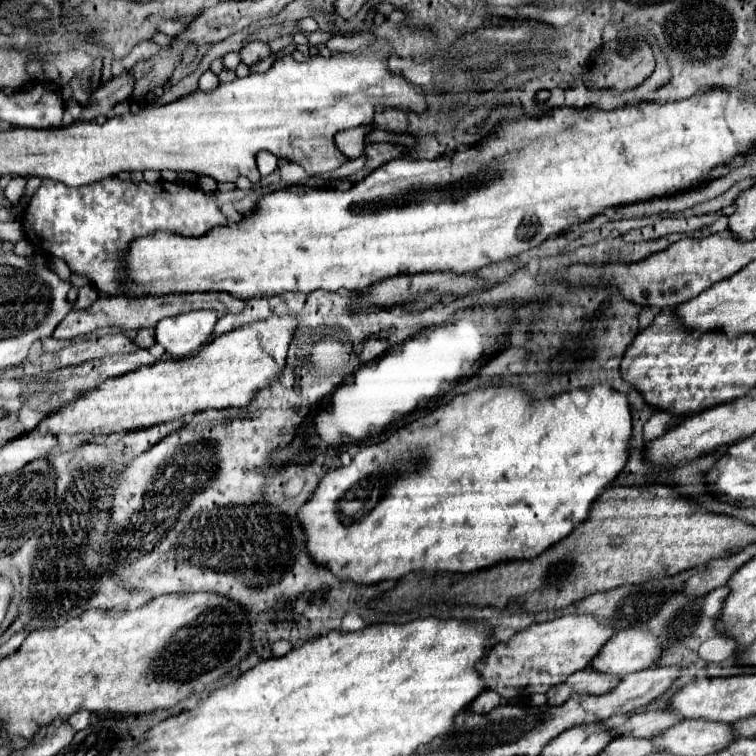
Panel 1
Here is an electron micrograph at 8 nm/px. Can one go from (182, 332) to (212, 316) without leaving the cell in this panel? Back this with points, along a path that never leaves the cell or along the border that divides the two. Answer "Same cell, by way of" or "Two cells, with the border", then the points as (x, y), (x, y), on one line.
Same cell, by way of (192, 319)

